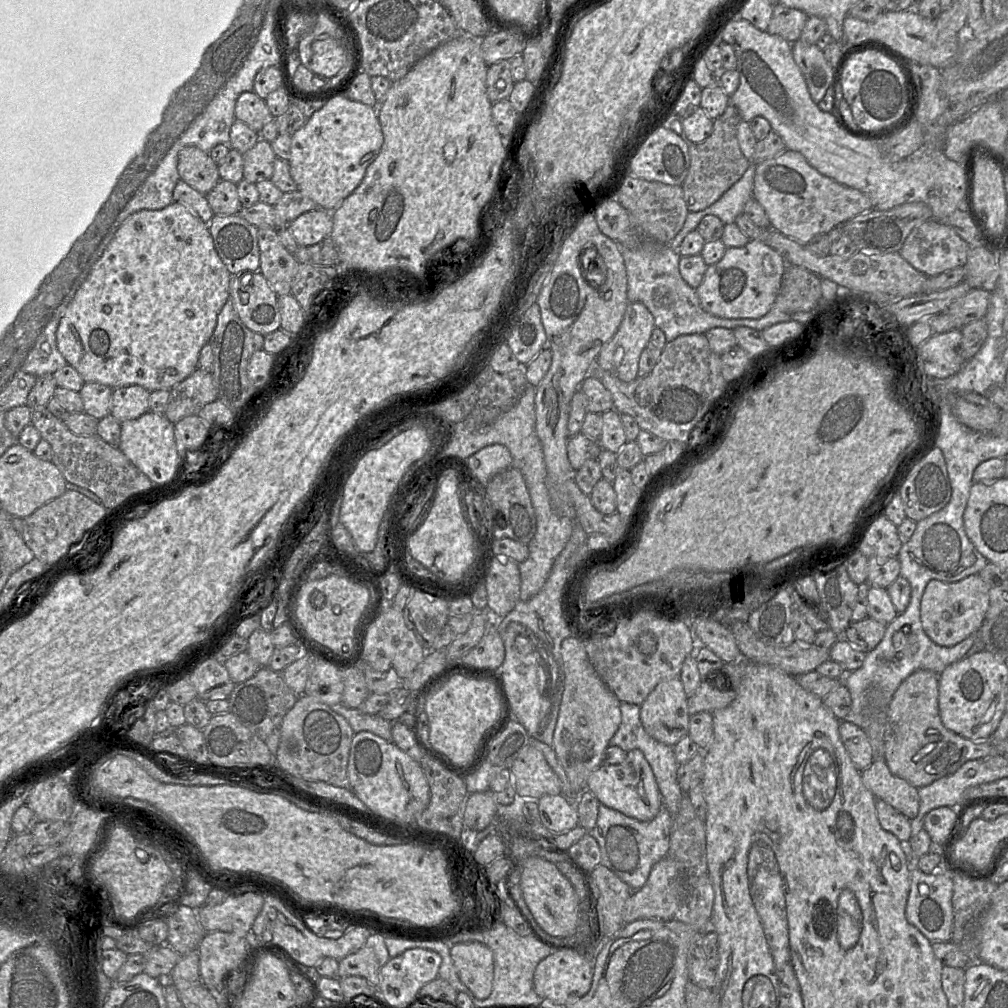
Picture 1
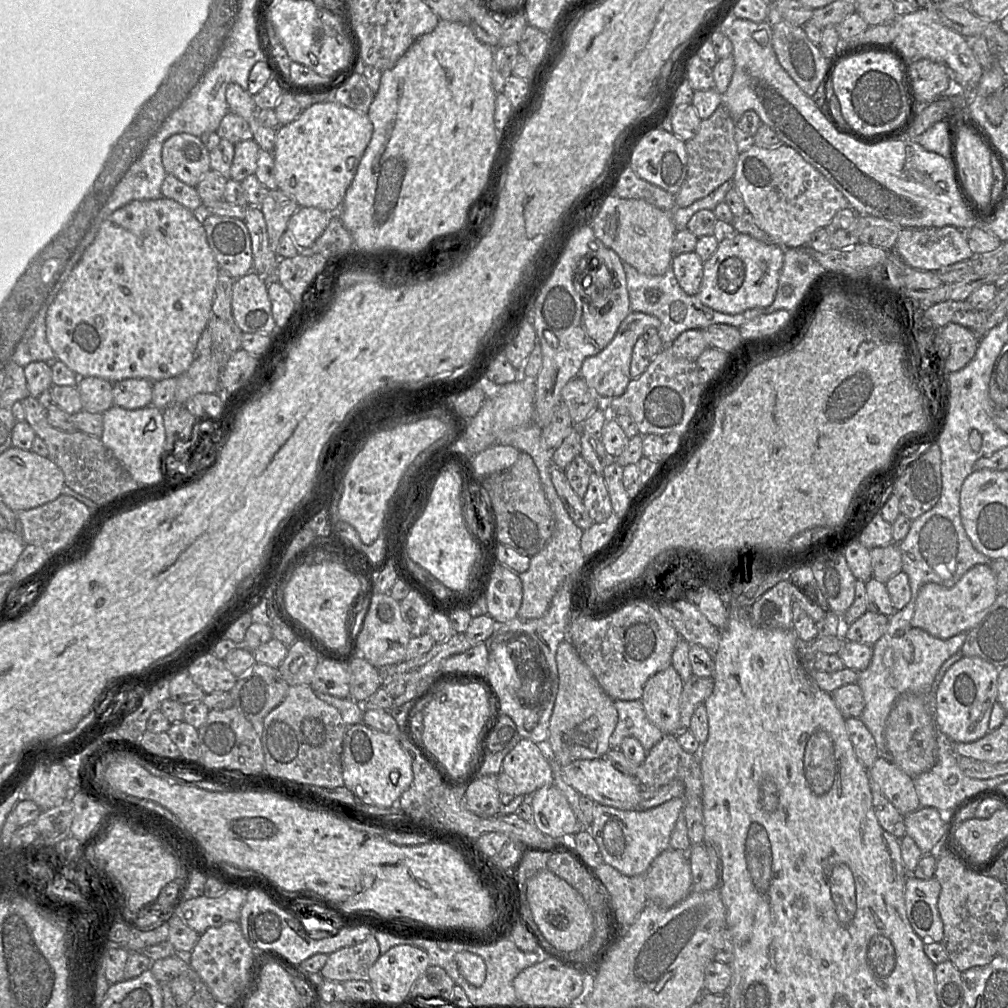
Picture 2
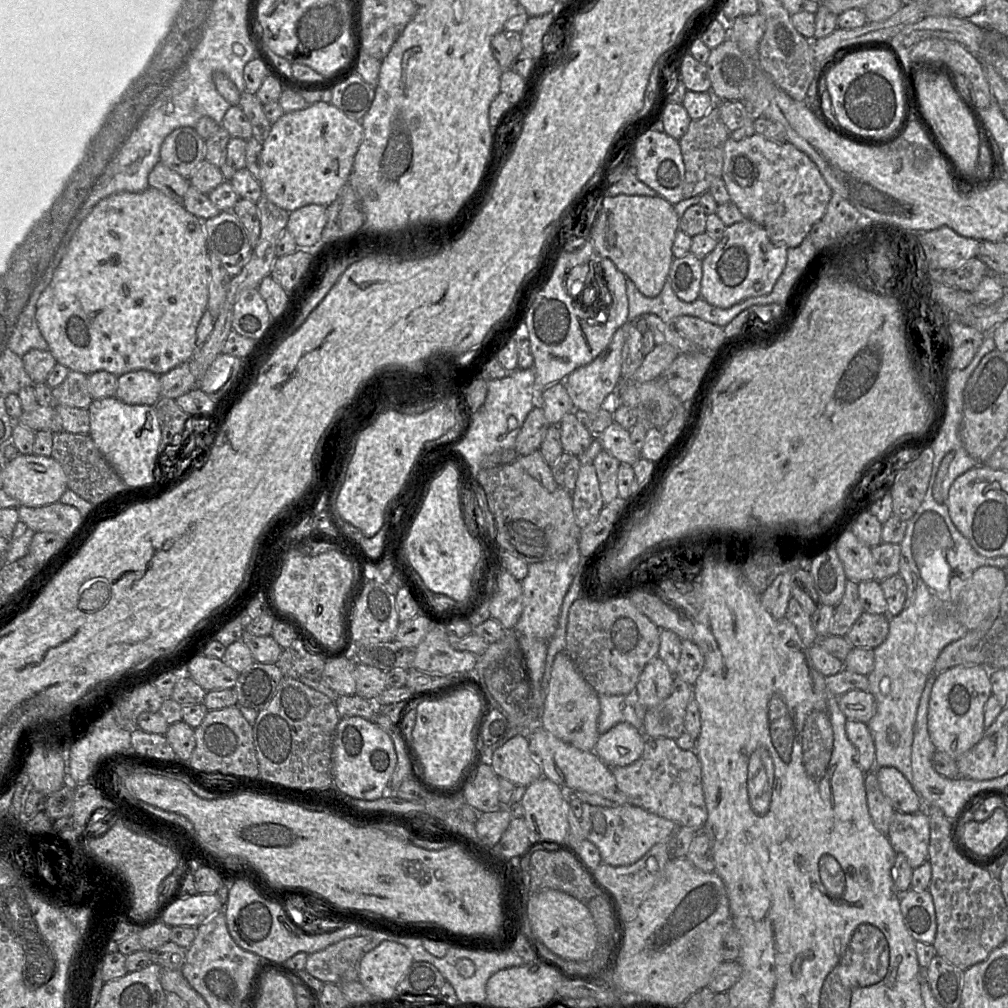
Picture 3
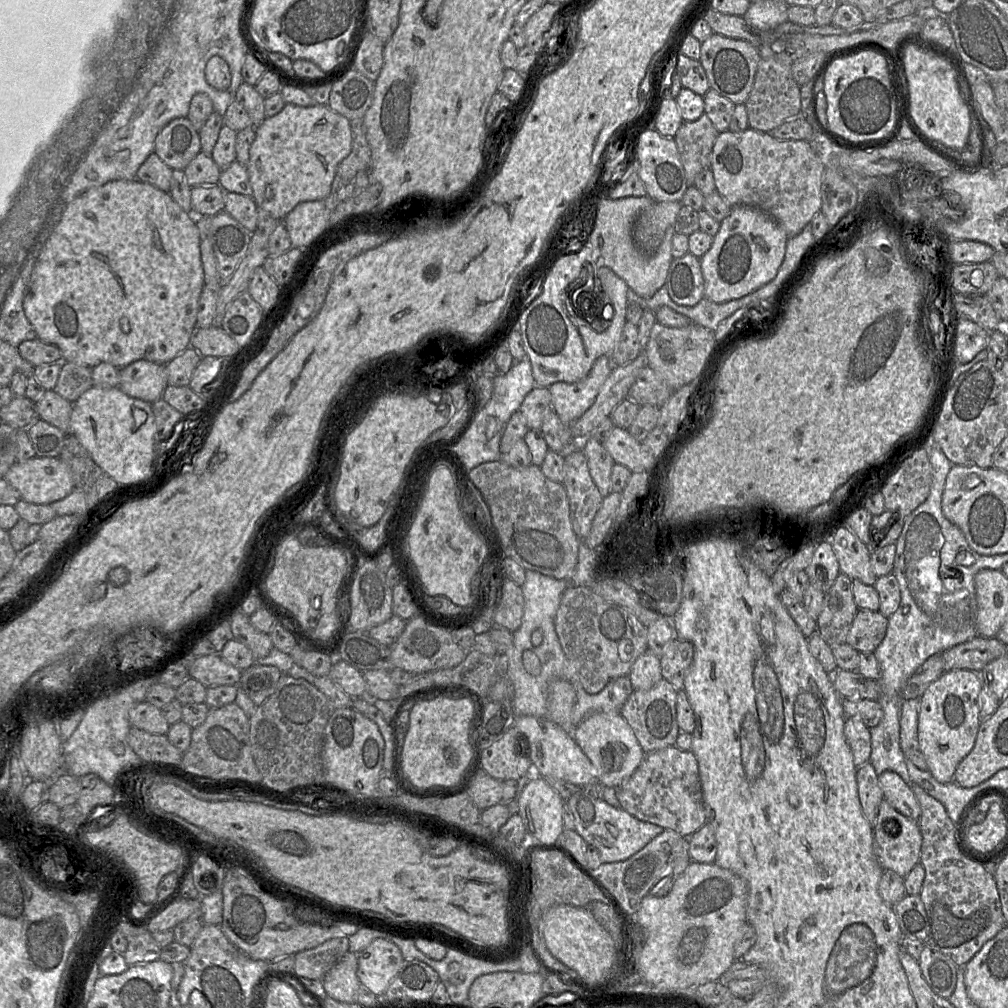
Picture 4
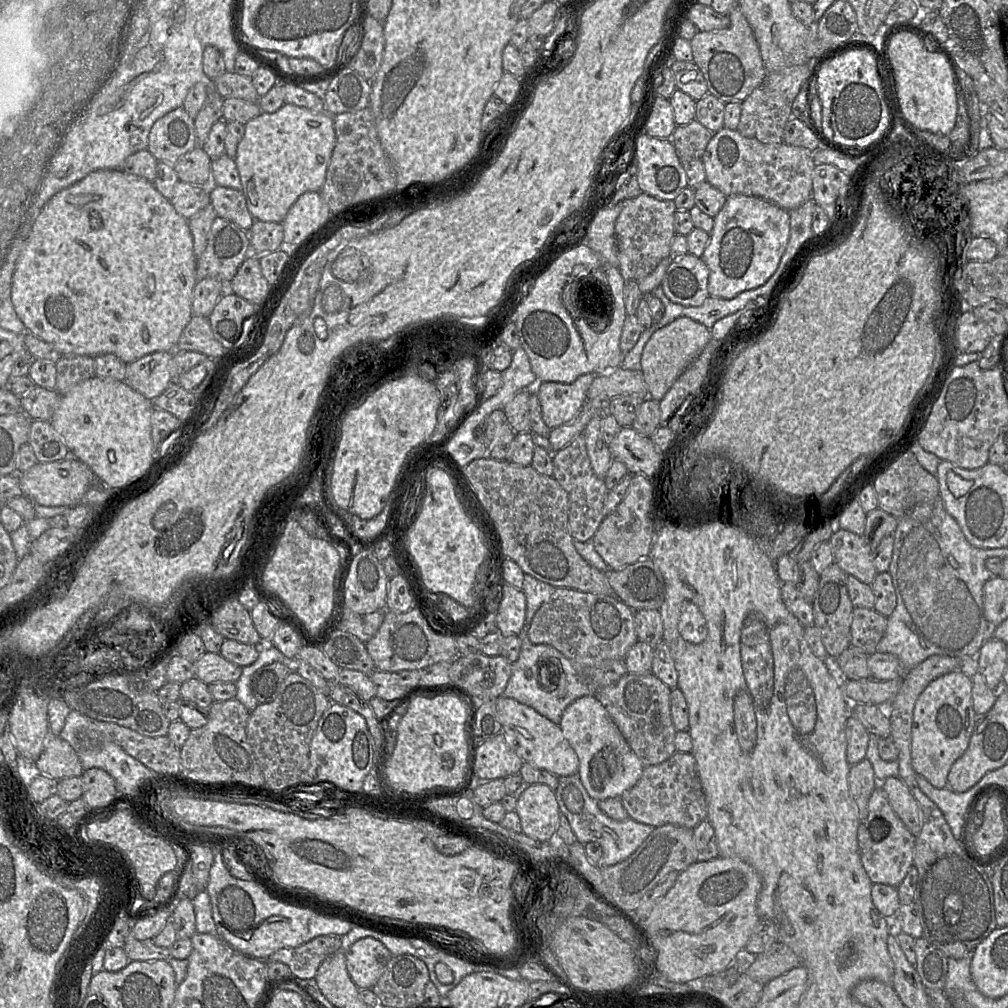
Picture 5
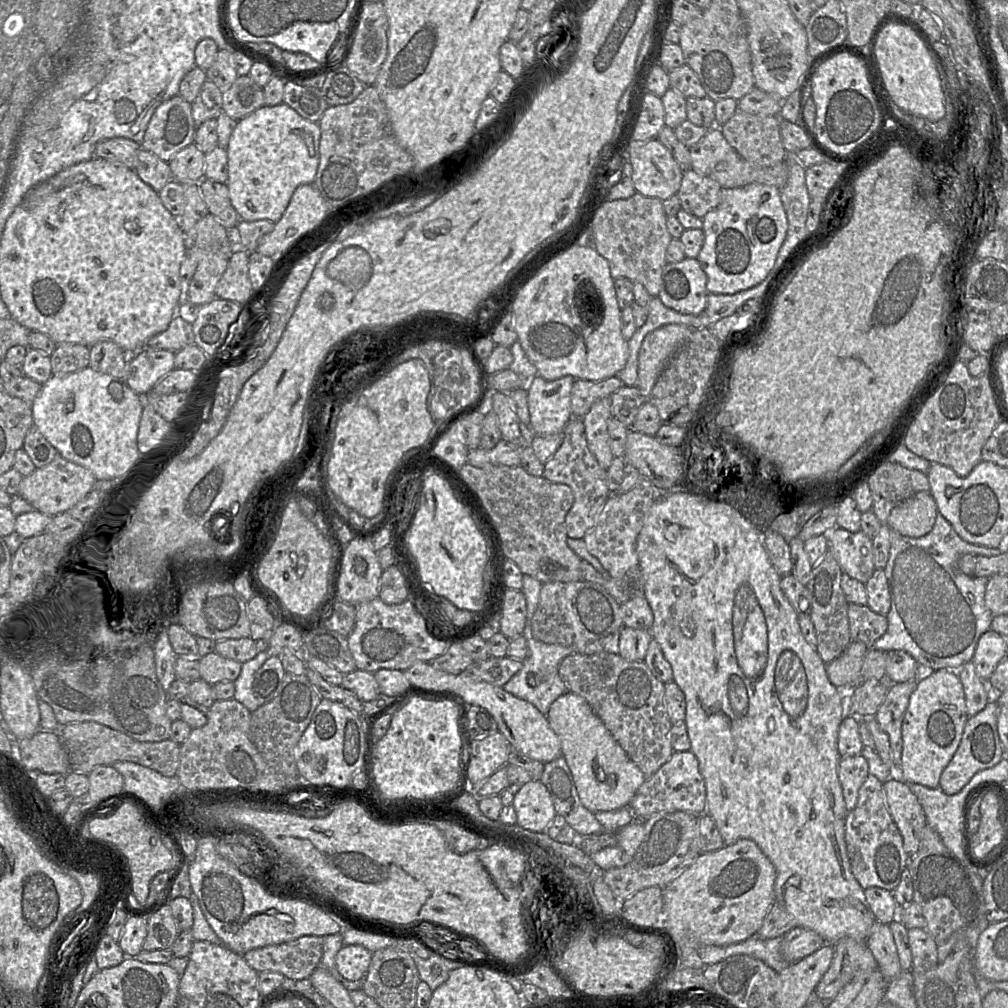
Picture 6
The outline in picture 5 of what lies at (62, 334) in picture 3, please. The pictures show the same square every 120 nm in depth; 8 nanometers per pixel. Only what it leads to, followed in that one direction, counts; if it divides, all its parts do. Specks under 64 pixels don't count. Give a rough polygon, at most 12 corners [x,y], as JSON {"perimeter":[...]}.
{"perimeter":[[99,170],[23,226],[11,300],[62,355],[174,352],[188,220]]}

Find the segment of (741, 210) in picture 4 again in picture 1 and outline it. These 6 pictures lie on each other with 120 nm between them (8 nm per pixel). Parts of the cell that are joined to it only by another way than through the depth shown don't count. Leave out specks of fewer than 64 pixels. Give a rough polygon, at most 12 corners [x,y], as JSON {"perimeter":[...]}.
{"perimeter":[[759,240],[729,247],[696,289],[720,318],[761,318],[786,268]]}

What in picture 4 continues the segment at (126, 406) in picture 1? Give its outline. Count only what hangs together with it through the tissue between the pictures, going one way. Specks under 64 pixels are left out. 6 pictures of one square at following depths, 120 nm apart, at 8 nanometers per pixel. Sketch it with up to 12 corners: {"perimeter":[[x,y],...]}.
{"perimeter":[[137,360],[120,368],[119,388],[153,403],[167,386],[166,366]]}

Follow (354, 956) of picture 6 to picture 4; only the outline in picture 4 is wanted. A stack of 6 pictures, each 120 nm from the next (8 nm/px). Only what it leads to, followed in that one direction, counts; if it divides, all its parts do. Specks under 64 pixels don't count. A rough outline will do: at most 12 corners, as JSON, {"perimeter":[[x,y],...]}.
{"perimeter":[[374,939],[358,957],[363,986],[382,997],[403,963],[401,950]]}

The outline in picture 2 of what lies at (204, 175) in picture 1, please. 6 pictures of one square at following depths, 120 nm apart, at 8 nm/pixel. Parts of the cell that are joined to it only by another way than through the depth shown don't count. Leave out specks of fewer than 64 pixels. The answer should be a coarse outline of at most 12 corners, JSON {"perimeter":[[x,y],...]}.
{"perimeter":[[188,133],[165,140],[167,174],[196,187],[211,170],[209,151]]}

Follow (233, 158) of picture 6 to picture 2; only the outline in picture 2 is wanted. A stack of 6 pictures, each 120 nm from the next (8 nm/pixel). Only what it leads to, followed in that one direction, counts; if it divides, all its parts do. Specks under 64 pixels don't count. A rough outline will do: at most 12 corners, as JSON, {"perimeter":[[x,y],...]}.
{"perimeter":[[334,100],[277,128],[277,189],[336,213],[372,132]]}

